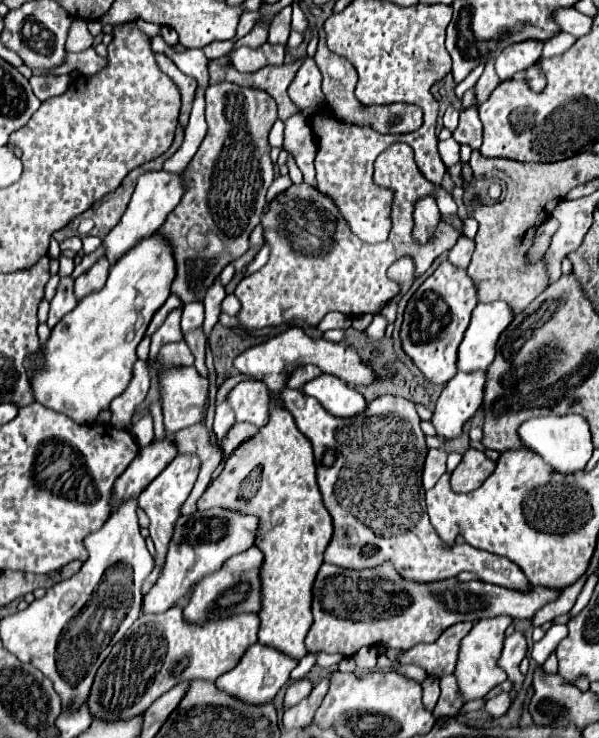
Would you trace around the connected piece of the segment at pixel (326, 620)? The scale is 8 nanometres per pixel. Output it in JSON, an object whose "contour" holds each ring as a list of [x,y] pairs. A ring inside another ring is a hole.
{"contour":[[[383,562],[377,568],[369,570],[345,570],[333,564],[323,564],[313,586],[313,626],[305,638],[307,650],[317,652],[325,650],[329,654],[343,654],[345,658],[353,656],[363,646],[375,646],[385,644],[393,650],[409,650],[419,642],[433,642],[437,640],[445,628],[457,624],[457,622],[477,622],[481,618],[495,618],[501,614],[529,620],[537,608],[545,606],[549,600],[555,600],[559,596],[559,590],[533,586],[529,592],[513,592],[495,584],[485,582],[459,582],[457,578],[447,578],[441,582],[413,582],[405,580],[391,562]]]}

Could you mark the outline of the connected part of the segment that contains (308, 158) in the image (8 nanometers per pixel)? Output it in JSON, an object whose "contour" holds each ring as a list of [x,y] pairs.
{"contour":[[[295,114],[285,120],[285,142],[283,148],[289,156],[295,158],[295,164],[303,172],[303,182],[315,186],[315,168],[313,156],[317,152],[317,142],[309,132],[309,122],[303,114]]]}

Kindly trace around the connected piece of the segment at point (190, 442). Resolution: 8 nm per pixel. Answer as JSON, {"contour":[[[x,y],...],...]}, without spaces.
{"contour":[[[195,424],[191,428],[183,428],[179,430],[175,436],[173,436],[177,448],[179,448],[179,454],[197,454],[201,458],[202,471],[199,472],[198,478],[194,484],[194,487],[187,498],[187,502],[183,504],[183,514],[193,514],[197,512],[197,500],[201,498],[201,494],[205,492],[209,480],[211,480],[211,474],[213,470],[219,466],[221,462],[221,454],[219,454],[219,448],[211,444],[211,438],[209,438],[209,430],[203,426],[203,424]]]}

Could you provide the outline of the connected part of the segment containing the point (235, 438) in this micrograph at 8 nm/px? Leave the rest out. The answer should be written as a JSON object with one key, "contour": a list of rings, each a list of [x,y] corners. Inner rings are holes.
{"contour":[[[235,424],[231,430],[229,430],[229,436],[225,438],[225,448],[223,448],[223,456],[229,456],[237,446],[241,446],[243,442],[247,442],[249,438],[257,436],[259,428],[253,426],[253,424]]]}

